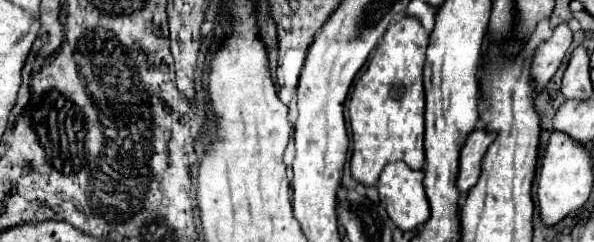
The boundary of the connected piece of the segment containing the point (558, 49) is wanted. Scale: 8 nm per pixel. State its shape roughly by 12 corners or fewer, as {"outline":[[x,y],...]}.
{"outline":[[562,23],[536,49],[532,77],[542,91],[572,43],[574,31]]}

